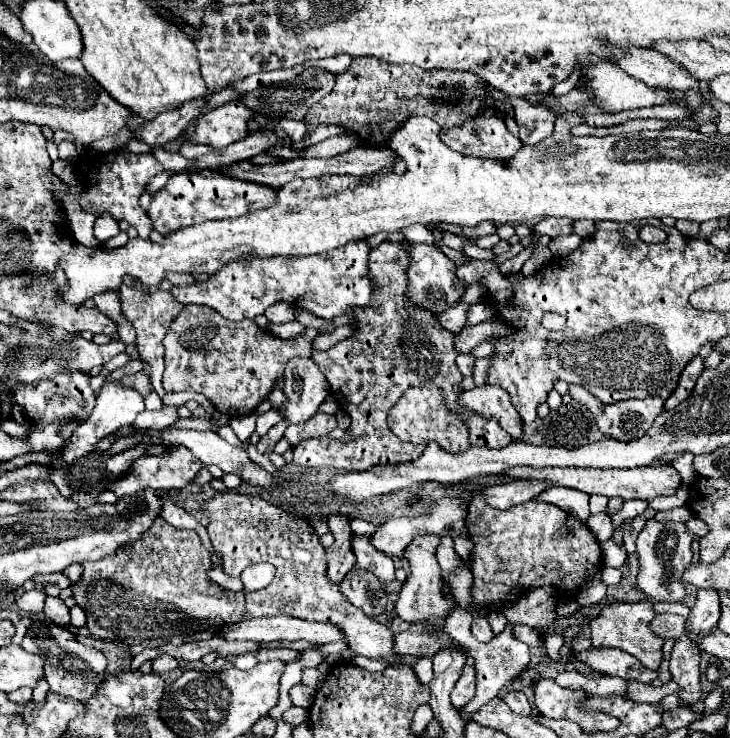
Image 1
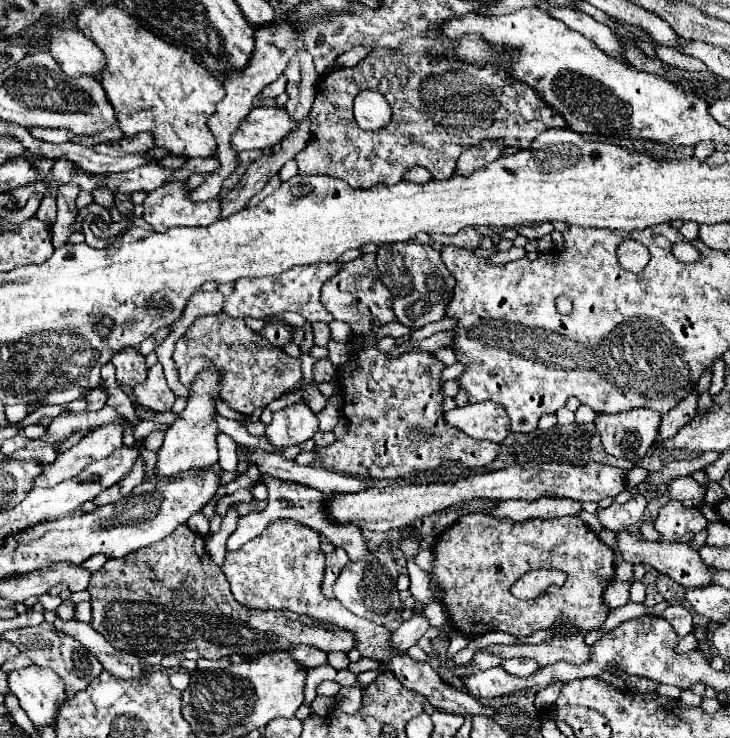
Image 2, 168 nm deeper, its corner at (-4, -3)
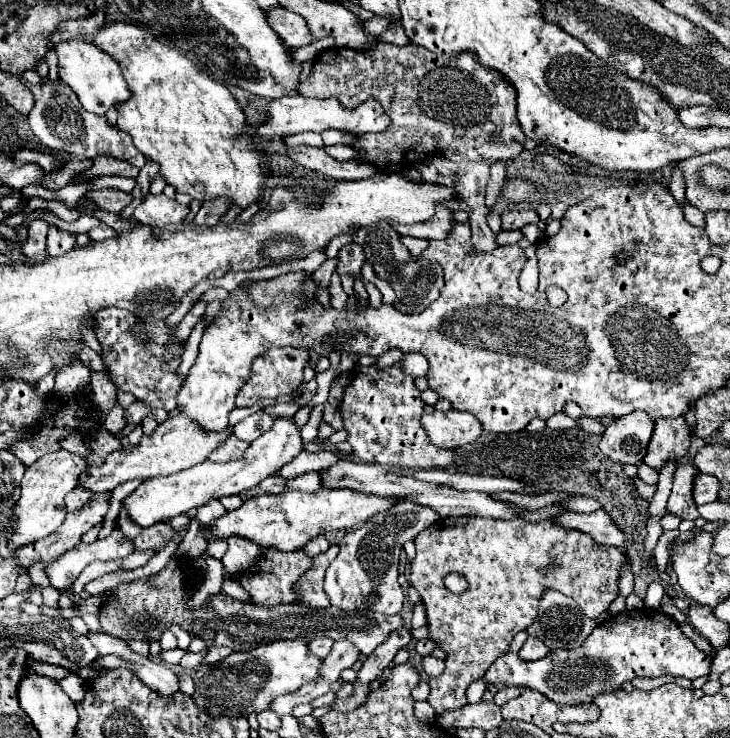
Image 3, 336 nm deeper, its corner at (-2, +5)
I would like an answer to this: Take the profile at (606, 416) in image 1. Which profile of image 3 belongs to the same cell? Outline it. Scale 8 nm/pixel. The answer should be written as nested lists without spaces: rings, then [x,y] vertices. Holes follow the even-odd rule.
[[[634,410],[622,418],[610,422],[602,434],[600,450],[616,462],[640,464],[646,456],[654,422],[644,410]]]

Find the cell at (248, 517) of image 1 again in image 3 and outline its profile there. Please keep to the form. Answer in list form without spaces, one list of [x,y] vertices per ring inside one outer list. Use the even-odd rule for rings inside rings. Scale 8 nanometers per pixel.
[[[260,548],[258,560],[244,570],[238,580],[242,588],[250,594],[254,604],[260,606],[276,606],[276,604],[292,604],[298,602],[298,592],[296,584],[302,578],[304,572],[308,572],[312,566],[312,556],[308,556],[304,550],[294,550],[294,552],[282,552],[274,548]]]

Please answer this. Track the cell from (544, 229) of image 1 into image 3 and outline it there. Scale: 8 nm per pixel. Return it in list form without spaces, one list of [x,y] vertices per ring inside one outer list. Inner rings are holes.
[[[518,208],[502,214],[502,228],[504,230],[520,230],[526,224],[538,224],[540,218],[534,208]]]

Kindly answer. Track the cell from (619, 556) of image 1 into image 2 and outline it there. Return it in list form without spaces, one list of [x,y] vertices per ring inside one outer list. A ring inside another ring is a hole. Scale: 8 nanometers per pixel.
[[[638,494],[636,498],[632,498],[630,502],[626,504],[612,504],[610,508],[600,508],[596,512],[596,518],[600,520],[602,528],[608,528],[608,530],[624,530],[624,528],[630,528],[632,524],[636,524],[642,514],[644,514],[644,508],[646,508],[646,498],[642,494]]]

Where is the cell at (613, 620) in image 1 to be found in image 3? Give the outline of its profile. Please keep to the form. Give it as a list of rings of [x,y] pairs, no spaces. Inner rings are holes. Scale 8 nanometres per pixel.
[[[654,608],[620,612],[598,624],[586,642],[574,650],[550,650],[546,658],[536,662],[522,662],[518,654],[506,652],[498,658],[484,680],[488,684],[528,686],[552,702],[578,704],[592,702],[600,690],[616,690],[636,676],[684,676],[688,680],[708,676],[712,658],[704,654],[678,626],[678,622]]]

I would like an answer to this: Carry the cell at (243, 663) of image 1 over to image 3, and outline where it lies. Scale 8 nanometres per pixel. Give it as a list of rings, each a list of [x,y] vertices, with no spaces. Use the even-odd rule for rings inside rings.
[[[174,625],[172,626],[172,628],[170,628],[170,631],[172,633],[174,633],[174,635],[177,638],[177,646],[186,651],[187,646],[190,644],[192,637],[188,634],[188,632],[186,632],[183,628],[180,628],[180,626],[178,625]]]

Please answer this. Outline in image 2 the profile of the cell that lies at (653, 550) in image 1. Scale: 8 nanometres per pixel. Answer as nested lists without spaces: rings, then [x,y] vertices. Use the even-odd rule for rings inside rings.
[[[670,500],[666,506],[660,508],[656,518],[656,530],[662,534],[664,542],[678,542],[686,532],[700,532],[708,526],[702,512],[696,508],[686,508],[682,502]]]

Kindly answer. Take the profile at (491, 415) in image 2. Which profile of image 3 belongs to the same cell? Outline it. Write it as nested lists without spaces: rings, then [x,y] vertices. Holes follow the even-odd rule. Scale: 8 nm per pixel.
[[[434,410],[422,416],[422,426],[426,428],[430,440],[440,448],[458,448],[476,442],[484,428],[480,420],[470,412],[460,410]]]

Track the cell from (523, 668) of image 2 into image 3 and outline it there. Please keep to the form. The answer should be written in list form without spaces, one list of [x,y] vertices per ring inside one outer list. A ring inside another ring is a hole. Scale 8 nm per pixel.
[[[528,638],[528,640],[524,642],[524,646],[520,648],[518,656],[520,656],[522,660],[538,660],[538,658],[546,656],[548,652],[550,652],[550,650],[548,650],[542,642],[538,642],[536,638]]]

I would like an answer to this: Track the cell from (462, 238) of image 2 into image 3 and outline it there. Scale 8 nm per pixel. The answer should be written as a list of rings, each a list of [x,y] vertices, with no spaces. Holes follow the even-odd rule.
[[[444,206],[442,210],[438,210],[438,214],[430,222],[422,222],[418,226],[394,226],[394,228],[400,230],[402,236],[416,236],[416,238],[426,238],[426,240],[444,240],[450,236],[452,226],[454,226],[452,210]]]

